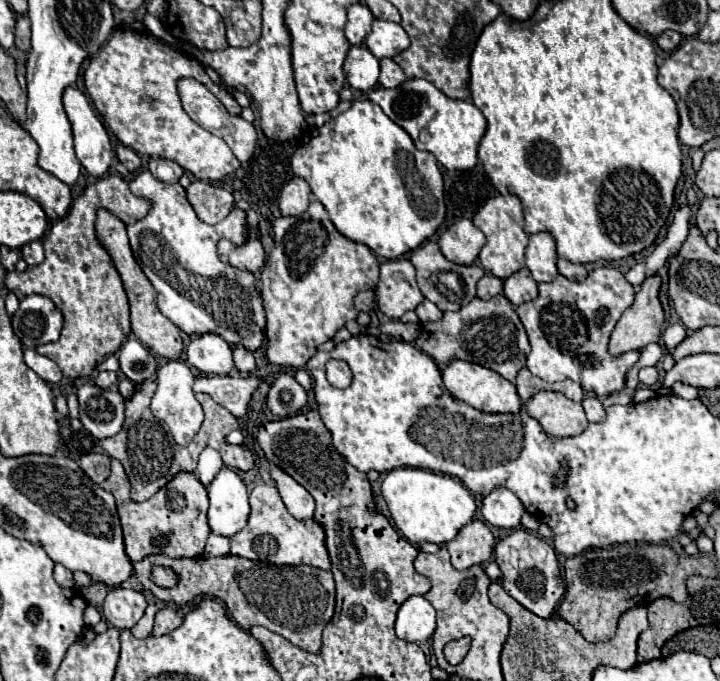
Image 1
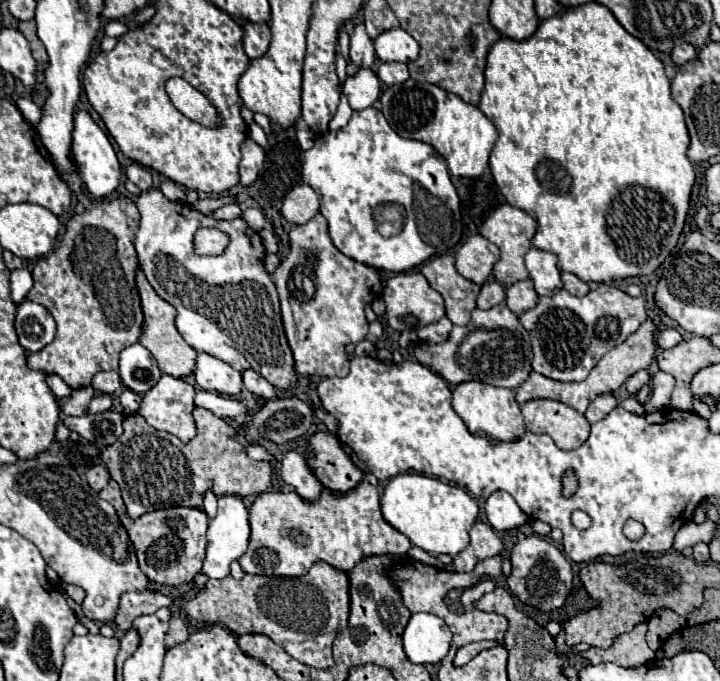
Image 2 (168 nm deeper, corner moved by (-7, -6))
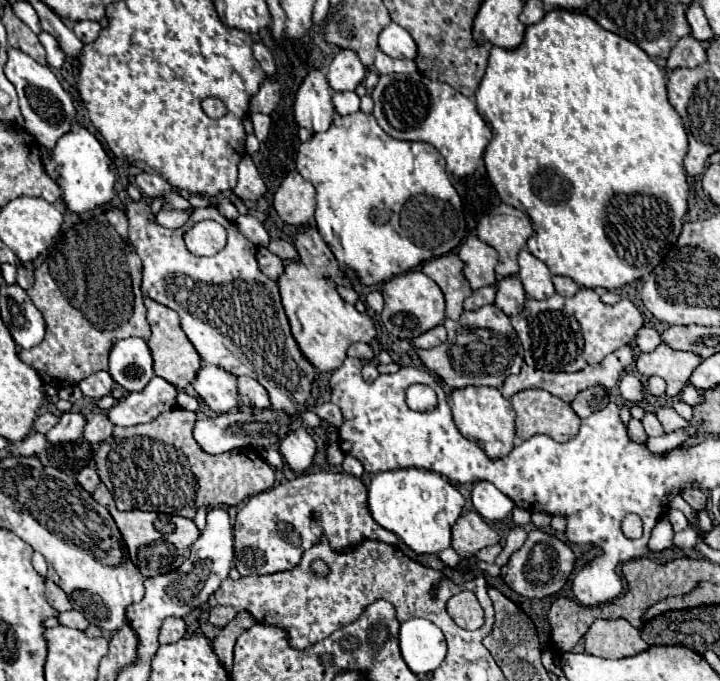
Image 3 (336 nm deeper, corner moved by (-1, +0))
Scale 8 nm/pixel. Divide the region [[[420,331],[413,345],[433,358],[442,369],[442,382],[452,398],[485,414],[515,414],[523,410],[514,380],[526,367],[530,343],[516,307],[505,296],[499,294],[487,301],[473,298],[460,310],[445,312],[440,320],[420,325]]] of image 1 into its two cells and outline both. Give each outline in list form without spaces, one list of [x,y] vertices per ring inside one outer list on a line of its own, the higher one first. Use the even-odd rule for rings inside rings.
[[[502,294],[487,301],[473,298],[460,310],[445,312],[440,320],[420,325],[420,331],[413,345],[433,358],[438,367],[447,366],[452,360],[463,360],[489,368],[511,383],[526,367],[530,352],[528,336],[516,307]]]
[[[452,360],[441,369],[442,382],[451,393],[451,397],[456,398],[457,401],[485,414],[515,414],[523,410],[523,403],[519,399],[514,383],[505,380],[497,372],[463,360]]]

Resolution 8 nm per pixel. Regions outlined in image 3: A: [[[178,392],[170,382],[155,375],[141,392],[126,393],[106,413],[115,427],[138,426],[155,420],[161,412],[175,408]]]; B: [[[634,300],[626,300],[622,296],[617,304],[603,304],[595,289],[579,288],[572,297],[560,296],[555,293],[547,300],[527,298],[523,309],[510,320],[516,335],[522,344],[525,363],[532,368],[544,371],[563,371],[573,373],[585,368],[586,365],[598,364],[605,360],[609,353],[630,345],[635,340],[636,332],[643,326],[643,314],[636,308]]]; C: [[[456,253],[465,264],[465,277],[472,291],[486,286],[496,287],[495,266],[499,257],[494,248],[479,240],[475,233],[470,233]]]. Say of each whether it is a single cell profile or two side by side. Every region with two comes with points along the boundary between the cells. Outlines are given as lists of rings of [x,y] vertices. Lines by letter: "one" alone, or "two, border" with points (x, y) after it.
A: one
B: one
C: one

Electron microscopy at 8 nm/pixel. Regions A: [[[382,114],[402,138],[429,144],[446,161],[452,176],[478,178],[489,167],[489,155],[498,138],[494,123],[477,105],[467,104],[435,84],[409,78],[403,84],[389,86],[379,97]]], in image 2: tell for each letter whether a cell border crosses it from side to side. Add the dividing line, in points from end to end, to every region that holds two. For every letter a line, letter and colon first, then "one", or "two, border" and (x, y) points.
A: one

